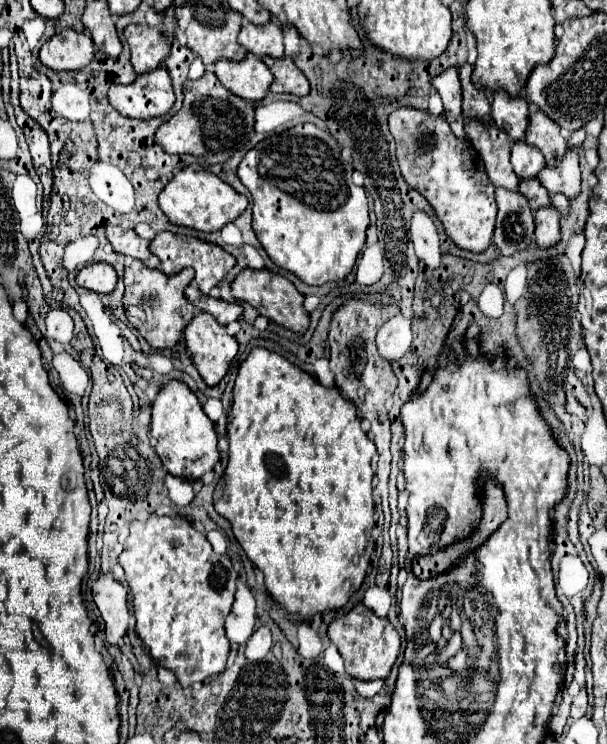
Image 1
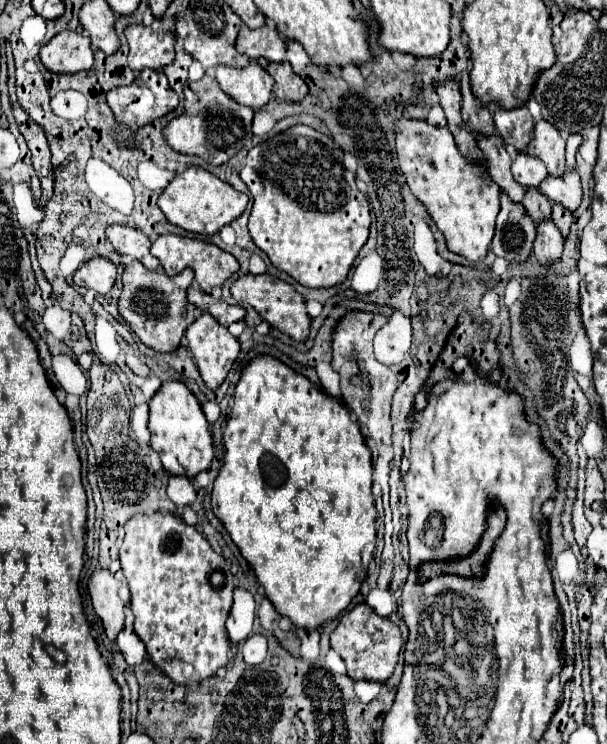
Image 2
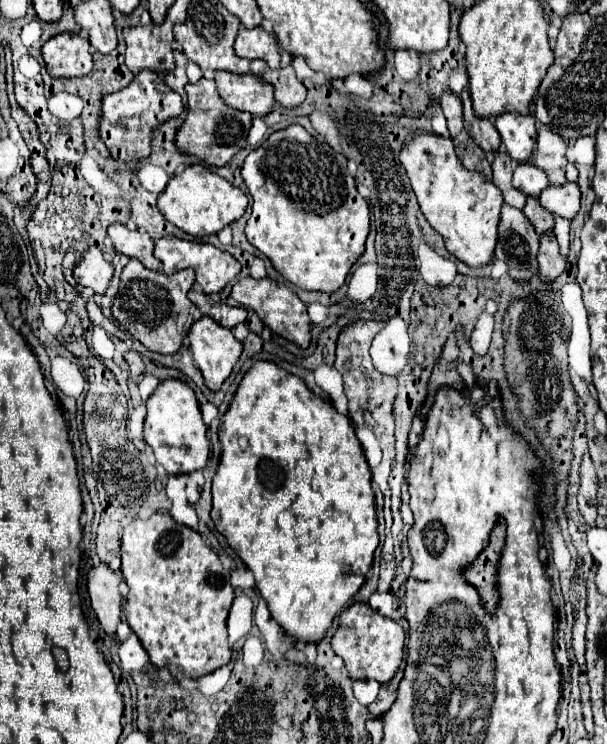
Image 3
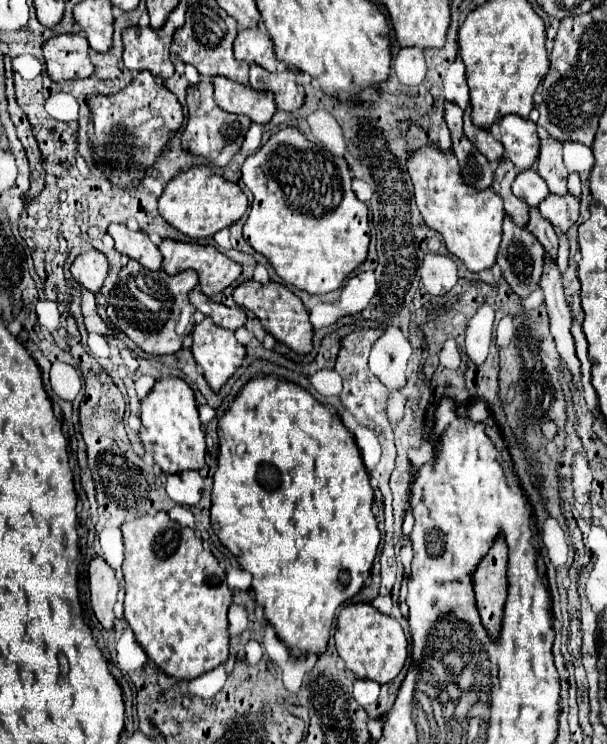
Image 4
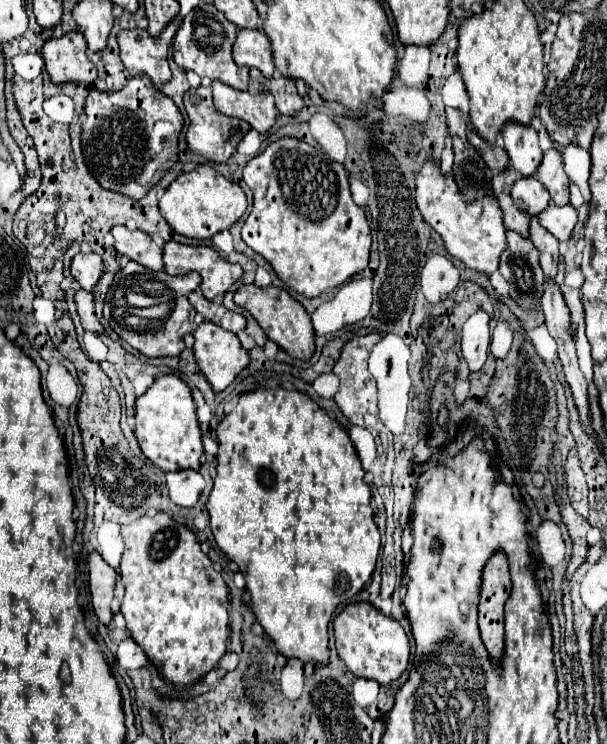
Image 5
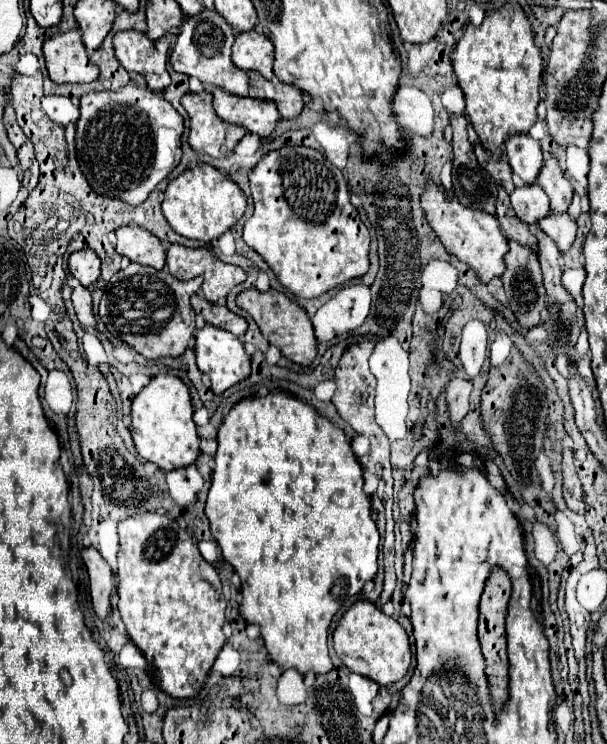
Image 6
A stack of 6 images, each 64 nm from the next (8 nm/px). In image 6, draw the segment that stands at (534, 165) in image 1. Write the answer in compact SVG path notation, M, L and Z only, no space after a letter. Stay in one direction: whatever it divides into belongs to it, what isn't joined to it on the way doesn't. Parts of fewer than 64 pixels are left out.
M538 184L520 186L510 194L512 208L520 220L526 224L538 224L544 216L550 214L550 202L544 190Z

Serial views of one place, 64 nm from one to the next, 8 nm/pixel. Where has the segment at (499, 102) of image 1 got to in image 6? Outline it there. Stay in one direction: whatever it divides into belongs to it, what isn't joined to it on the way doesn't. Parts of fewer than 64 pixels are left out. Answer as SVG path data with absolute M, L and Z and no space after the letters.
M518 134L518 136L512 136L512 140L508 138L506 156L512 172L518 176L522 184L536 182L536 176L542 168L542 150L532 136Z

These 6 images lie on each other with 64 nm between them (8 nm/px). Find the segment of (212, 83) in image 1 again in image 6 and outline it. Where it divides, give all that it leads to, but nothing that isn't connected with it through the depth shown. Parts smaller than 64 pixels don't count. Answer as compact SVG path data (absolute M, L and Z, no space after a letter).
M208 92L186 94L182 98L182 106L190 116L188 142L196 152L204 152L214 158L224 158L246 134L242 126L234 126L218 118L212 108L212 96Z

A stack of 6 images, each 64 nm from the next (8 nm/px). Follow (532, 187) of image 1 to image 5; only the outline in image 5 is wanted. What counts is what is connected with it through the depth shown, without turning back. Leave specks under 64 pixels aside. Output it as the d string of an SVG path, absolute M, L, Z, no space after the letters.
M538 218L530 220L530 240L540 252L540 266L546 280L554 280L558 274L558 240L540 226Z

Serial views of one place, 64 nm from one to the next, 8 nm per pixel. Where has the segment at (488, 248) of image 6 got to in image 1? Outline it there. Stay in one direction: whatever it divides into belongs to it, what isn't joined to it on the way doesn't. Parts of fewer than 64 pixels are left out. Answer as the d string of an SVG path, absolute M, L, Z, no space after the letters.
M398 108L390 114L388 120L390 132L396 140L396 156L398 156L398 164L402 170L404 180L418 190L434 208L434 214L438 216L438 220L442 222L448 238L462 250L470 250L474 254L484 252L490 244L492 244L492 234L494 234L494 220L496 220L496 200L494 200L494 184L488 180L486 172L484 172L484 162L480 160L480 154L468 146L464 140L458 140L446 118L442 116L430 116L428 112L416 110L416 108Z

